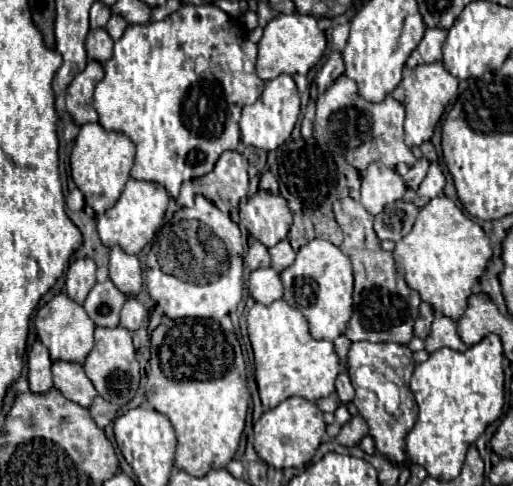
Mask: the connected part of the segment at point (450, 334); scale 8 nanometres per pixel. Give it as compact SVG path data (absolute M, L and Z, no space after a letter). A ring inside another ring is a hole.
M436 316L432 322L432 330L426 338L426 350L434 352L442 346L448 346L448 348L458 350L458 352L464 352L468 348L456 332L456 322L452 318L446 318L446 316Z

